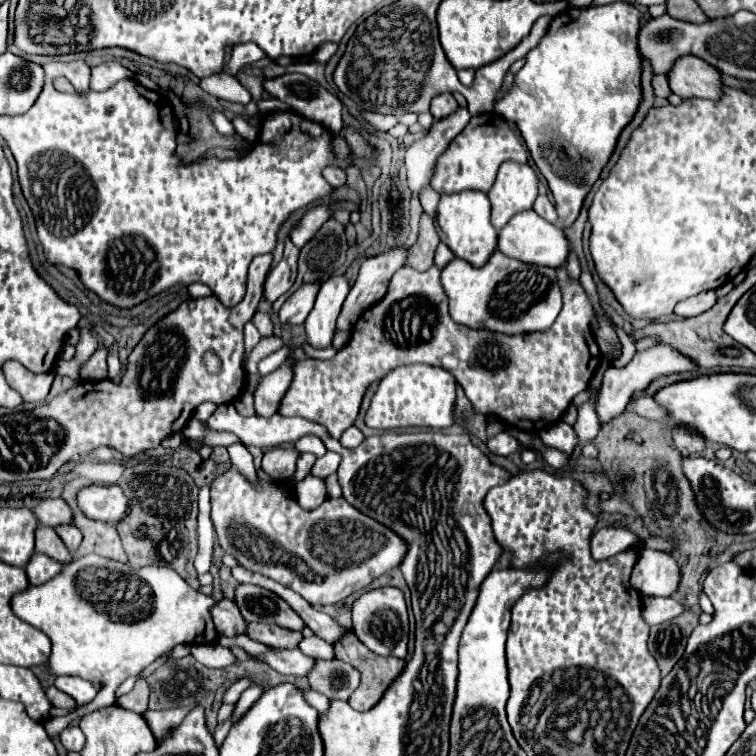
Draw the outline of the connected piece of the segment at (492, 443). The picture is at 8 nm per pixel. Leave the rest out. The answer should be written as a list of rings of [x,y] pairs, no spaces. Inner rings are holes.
[[[501,430],[497,436],[493,436],[487,444],[489,444],[489,450],[491,450],[491,452],[501,454],[501,456],[509,456],[509,454],[513,454],[513,452],[525,450],[525,446],[523,446],[515,436],[511,436],[511,434],[505,432],[505,430]]]

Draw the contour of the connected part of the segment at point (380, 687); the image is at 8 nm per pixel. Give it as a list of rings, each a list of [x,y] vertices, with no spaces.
[[[345,636],[341,644],[335,644],[335,652],[339,660],[351,664],[355,670],[361,672],[361,684],[349,698],[349,704],[359,712],[371,710],[383,698],[391,682],[407,666],[407,660],[373,654],[355,636]]]

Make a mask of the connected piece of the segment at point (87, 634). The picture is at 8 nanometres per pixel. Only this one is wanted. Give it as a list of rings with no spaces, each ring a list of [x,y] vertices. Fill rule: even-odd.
[[[87,554],[67,564],[53,580],[41,586],[29,586],[25,592],[13,596],[11,608],[15,616],[31,626],[37,626],[51,638],[53,648],[49,670],[57,676],[81,676],[99,688],[97,698],[88,705],[47,720],[44,727],[50,737],[59,735],[78,716],[113,706],[115,690],[123,680],[139,676],[149,664],[169,656],[175,646],[217,642],[217,628],[211,618],[211,608],[217,604],[213,596],[205,596],[191,588],[169,566],[145,566],[137,572],[137,578],[145,580],[149,590],[155,592],[151,606],[145,604],[145,598],[151,598],[151,592],[135,590],[139,582],[137,578],[131,578],[135,572],[137,570],[129,564]]]

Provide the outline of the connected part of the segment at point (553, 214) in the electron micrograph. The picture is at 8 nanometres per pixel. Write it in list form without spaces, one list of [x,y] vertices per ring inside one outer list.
[[[539,196],[539,198],[535,200],[533,210],[535,210],[541,218],[545,218],[547,222],[551,222],[551,224],[557,224],[557,222],[559,222],[557,210],[555,210],[555,206],[549,202],[549,198],[547,198],[547,196]]]

